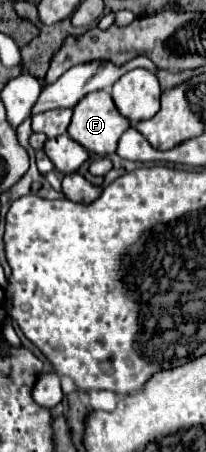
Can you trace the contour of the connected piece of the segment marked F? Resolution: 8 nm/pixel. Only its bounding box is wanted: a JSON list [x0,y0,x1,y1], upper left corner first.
[68,91,130,155]

